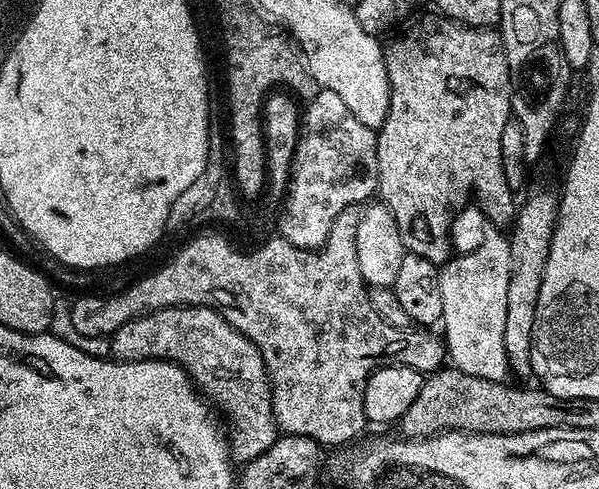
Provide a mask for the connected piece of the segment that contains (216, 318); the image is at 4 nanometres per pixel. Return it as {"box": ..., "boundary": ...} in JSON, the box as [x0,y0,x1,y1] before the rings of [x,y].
{"box":[111,306,279,464],"boundary":[[[168,306],[162,310],[153,310],[149,314],[123,324],[111,335],[111,354],[114,359],[123,362],[138,362],[144,358],[164,358],[176,362],[189,373],[198,391],[218,411],[225,413],[229,421],[227,441],[229,456],[234,463],[244,464],[255,460],[255,456],[263,456],[271,444],[279,437],[277,418],[273,414],[273,390],[269,387],[269,376],[265,372],[263,356],[259,356],[259,348],[243,332],[239,332],[228,322],[224,313],[213,306]]]}

